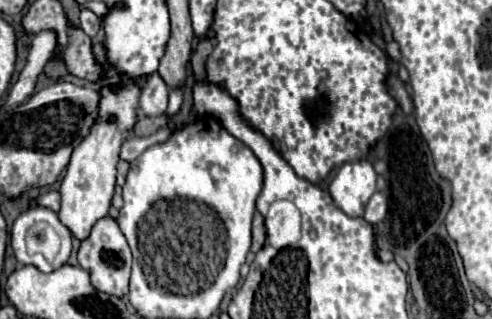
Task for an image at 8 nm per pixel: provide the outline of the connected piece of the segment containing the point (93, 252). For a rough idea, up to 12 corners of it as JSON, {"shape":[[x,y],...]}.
{"shape":[[104,216],[80,242],[78,264],[92,286],[126,296],[132,252]]}

